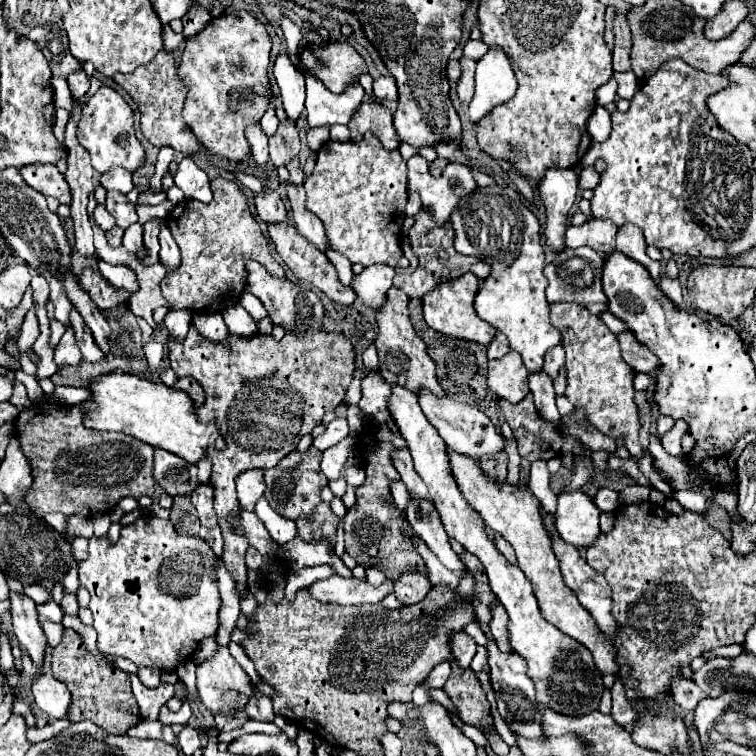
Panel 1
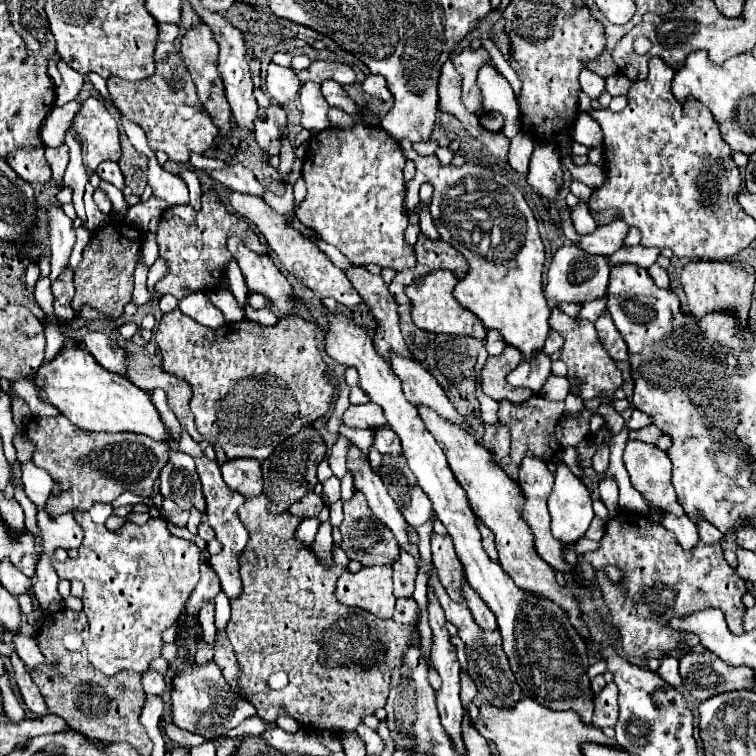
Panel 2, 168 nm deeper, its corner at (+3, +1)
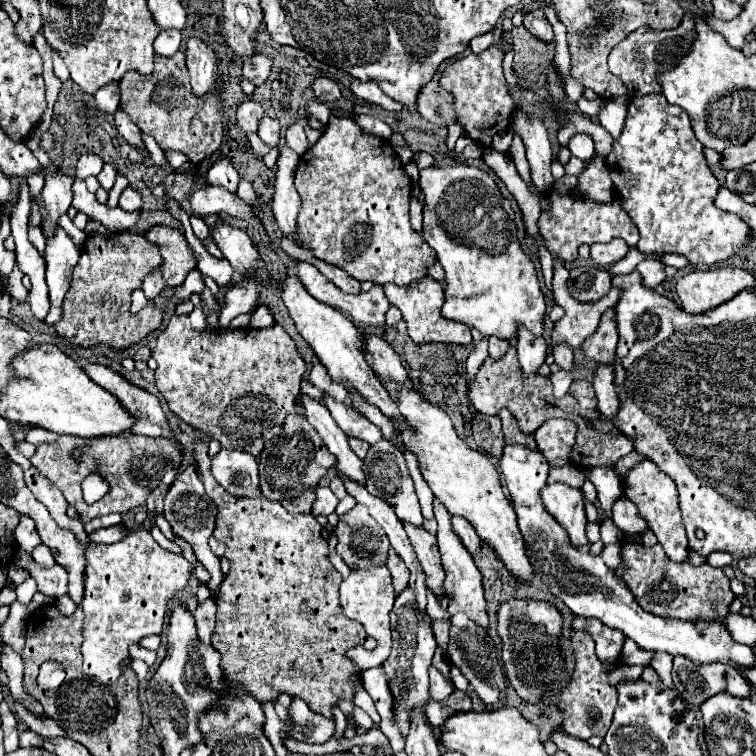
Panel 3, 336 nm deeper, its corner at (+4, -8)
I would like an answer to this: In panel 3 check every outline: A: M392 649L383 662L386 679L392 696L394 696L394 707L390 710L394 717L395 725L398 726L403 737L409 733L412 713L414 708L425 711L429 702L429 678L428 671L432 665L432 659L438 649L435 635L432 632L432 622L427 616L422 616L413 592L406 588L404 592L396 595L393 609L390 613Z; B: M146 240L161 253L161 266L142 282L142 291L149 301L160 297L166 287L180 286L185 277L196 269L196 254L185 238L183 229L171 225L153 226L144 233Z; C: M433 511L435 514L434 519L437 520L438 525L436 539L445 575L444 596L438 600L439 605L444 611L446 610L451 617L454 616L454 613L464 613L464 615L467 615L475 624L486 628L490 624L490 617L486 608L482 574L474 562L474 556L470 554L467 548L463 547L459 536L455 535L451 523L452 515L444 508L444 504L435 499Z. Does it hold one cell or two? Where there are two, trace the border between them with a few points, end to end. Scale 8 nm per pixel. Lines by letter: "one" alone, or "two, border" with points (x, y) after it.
A: one
B: one
C: one

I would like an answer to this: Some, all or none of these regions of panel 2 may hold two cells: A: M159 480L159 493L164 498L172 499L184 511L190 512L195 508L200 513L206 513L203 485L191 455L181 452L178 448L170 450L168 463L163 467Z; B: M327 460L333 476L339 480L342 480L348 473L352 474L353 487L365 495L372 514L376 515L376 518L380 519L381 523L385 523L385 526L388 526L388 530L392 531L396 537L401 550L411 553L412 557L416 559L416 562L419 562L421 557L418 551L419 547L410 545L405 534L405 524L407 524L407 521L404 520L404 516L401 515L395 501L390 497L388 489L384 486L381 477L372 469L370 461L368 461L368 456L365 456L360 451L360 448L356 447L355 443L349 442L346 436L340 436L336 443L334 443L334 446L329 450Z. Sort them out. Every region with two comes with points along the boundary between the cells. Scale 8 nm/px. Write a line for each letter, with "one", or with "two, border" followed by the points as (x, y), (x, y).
A: one
B: two, border (349, 442), (344, 454), (344, 465), (348, 472)

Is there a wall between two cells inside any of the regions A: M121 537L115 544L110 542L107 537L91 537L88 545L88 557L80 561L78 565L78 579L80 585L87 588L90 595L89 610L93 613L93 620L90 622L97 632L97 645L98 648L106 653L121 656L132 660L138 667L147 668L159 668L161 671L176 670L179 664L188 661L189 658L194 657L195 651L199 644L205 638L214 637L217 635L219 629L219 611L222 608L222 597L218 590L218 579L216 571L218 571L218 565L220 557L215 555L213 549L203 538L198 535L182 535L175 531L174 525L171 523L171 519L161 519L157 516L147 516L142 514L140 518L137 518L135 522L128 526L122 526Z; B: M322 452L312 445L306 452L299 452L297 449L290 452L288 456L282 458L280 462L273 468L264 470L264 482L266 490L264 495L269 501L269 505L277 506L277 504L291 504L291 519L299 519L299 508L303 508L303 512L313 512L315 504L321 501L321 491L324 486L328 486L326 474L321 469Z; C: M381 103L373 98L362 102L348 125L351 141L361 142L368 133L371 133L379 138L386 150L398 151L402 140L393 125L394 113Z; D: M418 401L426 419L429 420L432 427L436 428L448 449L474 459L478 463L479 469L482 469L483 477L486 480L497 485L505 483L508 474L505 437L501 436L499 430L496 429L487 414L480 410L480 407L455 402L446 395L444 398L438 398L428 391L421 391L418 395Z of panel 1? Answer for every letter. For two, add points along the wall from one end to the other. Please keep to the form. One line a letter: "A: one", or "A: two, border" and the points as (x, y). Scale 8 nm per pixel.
A: one
B: one
C: one
D: two, border (504, 453), (497, 454), (492, 458), (484, 455), (476, 461)

